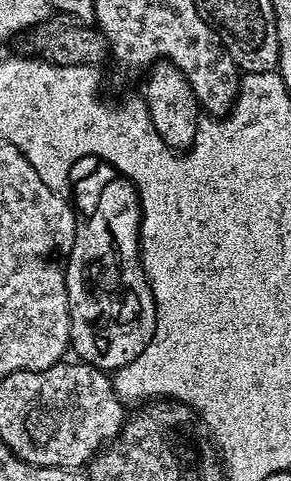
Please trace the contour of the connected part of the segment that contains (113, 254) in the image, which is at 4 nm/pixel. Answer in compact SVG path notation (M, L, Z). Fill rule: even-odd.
M96 157L80 159L72 167L70 172L72 182L72 208L76 214L74 223L74 242L70 248L70 256L66 259L66 294L68 295L68 307L70 308L70 344L73 352L78 352L83 362L103 371L117 371L123 369L132 359L136 359L145 353L154 339L154 324L156 323L156 307L154 296L150 290L150 284L146 281L146 272L142 270L142 254L140 252L140 230L142 228L142 207L138 203L138 190L127 177L115 171L111 165L98 160Z

